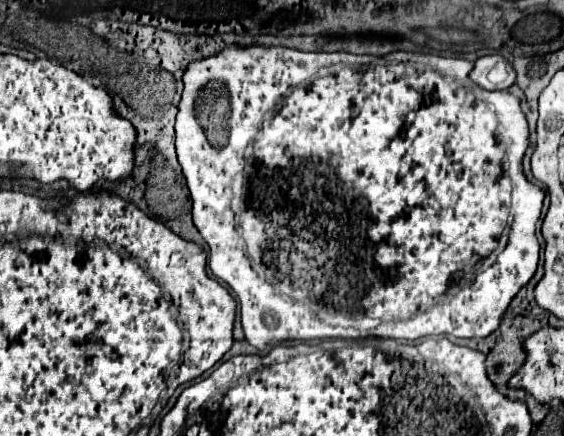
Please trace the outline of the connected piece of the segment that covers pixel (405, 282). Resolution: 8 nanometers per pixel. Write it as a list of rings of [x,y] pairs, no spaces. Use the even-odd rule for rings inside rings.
[[[224,45],[224,49],[206,59],[198,59],[188,63],[182,81],[184,93],[178,105],[176,115],[176,153],[182,165],[182,173],[186,177],[186,185],[192,199],[192,219],[196,229],[202,233],[210,247],[210,269],[214,277],[228,283],[234,299],[240,303],[240,319],[246,341],[264,351],[270,345],[284,341],[314,341],[314,339],[363,339],[368,337],[392,339],[420,339],[428,335],[454,335],[454,337],[478,337],[484,339],[494,333],[510,301],[516,293],[534,277],[538,259],[540,259],[540,243],[536,237],[536,221],[542,213],[544,189],[530,183],[522,169],[522,159],[526,149],[530,147],[530,131],[528,121],[522,113],[520,99],[510,91],[486,91],[470,81],[468,73],[474,63],[466,59],[440,57],[430,53],[410,53],[410,51],[392,51],[384,57],[374,55],[354,55],[346,51],[338,53],[304,53],[288,47],[262,47],[262,45]],[[252,143],[254,147],[254,171],[250,175],[252,181],[258,181],[258,189],[262,191],[262,209],[260,219],[264,223],[264,245],[256,259],[250,257],[248,247],[240,241],[240,233],[234,227],[234,215],[230,209],[232,189],[230,181],[244,169],[244,149]],[[302,197],[310,197],[312,217],[322,217],[322,231],[330,231],[330,249],[318,251],[308,243],[308,233],[314,229],[306,227],[306,205]],[[514,209],[514,221],[510,225],[510,239],[504,251],[498,255],[496,263],[490,267],[482,267],[482,261],[490,257],[498,249],[498,239],[508,225],[510,211]]]

